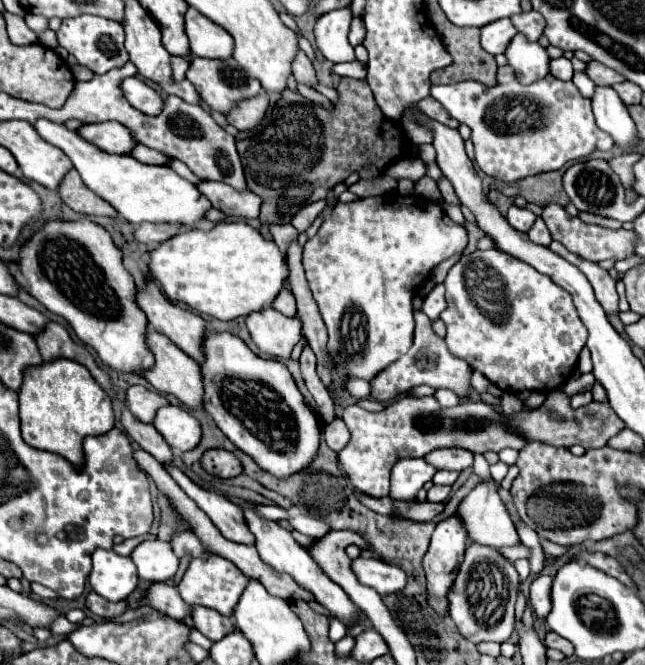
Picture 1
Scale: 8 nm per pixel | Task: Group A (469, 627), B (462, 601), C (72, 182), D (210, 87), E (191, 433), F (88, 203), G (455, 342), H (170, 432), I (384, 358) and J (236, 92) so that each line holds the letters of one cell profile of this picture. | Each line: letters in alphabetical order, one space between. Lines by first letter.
A B
C F
D J
E H
G
I

